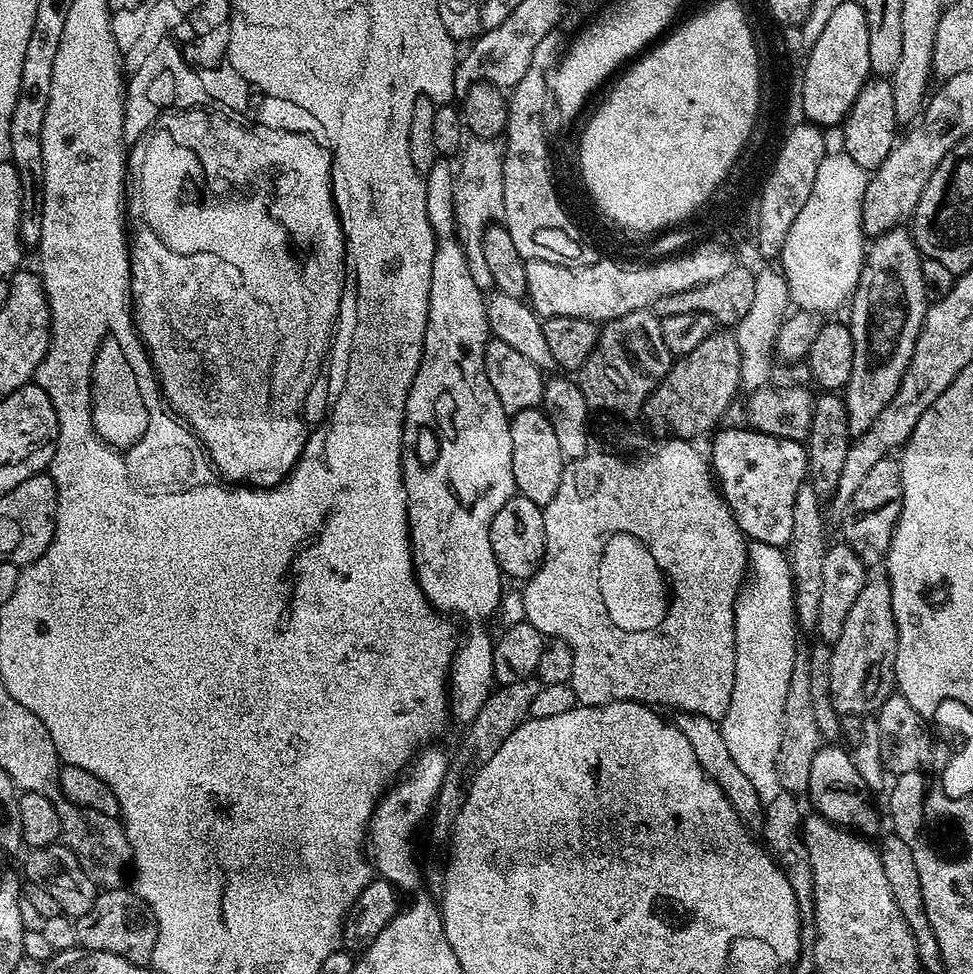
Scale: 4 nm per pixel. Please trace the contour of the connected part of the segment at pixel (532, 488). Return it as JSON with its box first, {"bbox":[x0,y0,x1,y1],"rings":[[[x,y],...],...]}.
{"bbox":[510,408,566,506],"rings":[[[540,408],[515,413],[510,420],[510,446],[517,493],[541,506],[551,502],[554,494],[558,494],[558,486],[564,477],[566,458],[562,454],[562,446],[558,446],[558,437],[548,415]]]}

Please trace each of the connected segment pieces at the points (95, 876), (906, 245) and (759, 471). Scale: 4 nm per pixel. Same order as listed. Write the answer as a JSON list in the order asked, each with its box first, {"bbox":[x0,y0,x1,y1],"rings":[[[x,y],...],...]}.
[{"bbox":[60,803,132,890],"rings":[[[70,803],[63,805],[60,821],[62,822],[60,840],[72,851],[74,858],[78,858],[78,866],[82,866],[82,870],[86,870],[86,874],[96,883],[97,889],[107,890],[109,888],[125,887],[126,881],[124,879],[127,876],[129,879],[130,876],[132,847],[124,833],[123,823],[117,817],[98,814],[98,810],[81,808],[79,804]]]},{"bbox":[842,226,930,433],"rings":[[[897,226],[891,228],[889,232],[883,232],[867,245],[864,268],[860,271],[860,281],[857,282],[856,291],[850,297],[854,370],[850,374],[847,388],[842,392],[844,405],[848,411],[849,433],[864,432],[875,422],[878,414],[882,414],[882,410],[894,398],[894,394],[910,366],[916,339],[924,325],[924,315],[927,314],[930,303],[924,292],[921,259],[920,249],[916,247],[916,241],[912,239],[911,231],[904,226]]]},{"bbox":[710,426,808,548],"rings":[[[751,426],[743,427],[721,427],[711,437],[710,467],[745,537],[757,544],[784,548],[794,534],[794,498],[798,498],[798,490],[808,480],[807,447],[798,440],[771,436]]]}]

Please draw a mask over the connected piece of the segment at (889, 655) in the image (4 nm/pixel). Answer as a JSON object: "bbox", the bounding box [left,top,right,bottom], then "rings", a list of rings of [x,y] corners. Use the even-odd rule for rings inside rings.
{"bbox":[830,578,899,717],"rings":[[[870,578],[862,586],[842,634],[831,645],[830,692],[833,706],[844,716],[863,717],[879,710],[896,688],[896,642],[899,640],[892,609],[892,587],[887,579]]]}

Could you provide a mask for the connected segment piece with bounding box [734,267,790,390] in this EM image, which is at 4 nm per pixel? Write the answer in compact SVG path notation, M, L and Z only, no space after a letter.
M768 268L765 272L762 270L756 272L754 303L750 306L746 318L734 328L734 335L740 351L740 383L748 390L762 388L769 383L768 355L770 357L773 355L780 327L783 326L790 312L788 283L783 271L773 268Z

